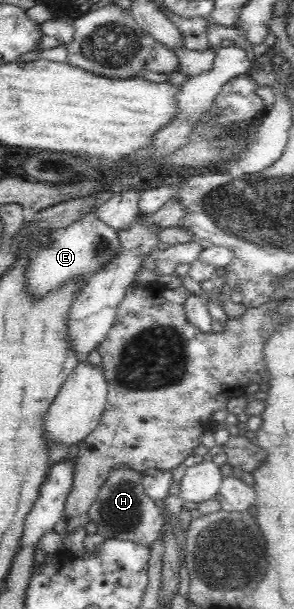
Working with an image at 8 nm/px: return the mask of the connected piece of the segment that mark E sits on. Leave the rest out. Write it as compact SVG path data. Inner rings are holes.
M91 210L66 228L53 231L50 240L38 249L24 275L27 278L27 294L31 298L42 299L70 278L83 278L83 287L90 276L101 271L118 255L121 241L118 240L117 230L104 224L96 212Z

